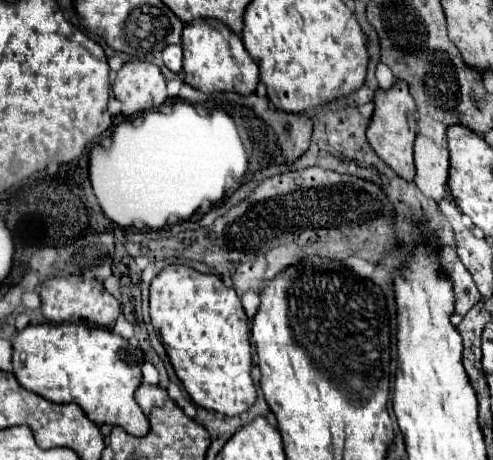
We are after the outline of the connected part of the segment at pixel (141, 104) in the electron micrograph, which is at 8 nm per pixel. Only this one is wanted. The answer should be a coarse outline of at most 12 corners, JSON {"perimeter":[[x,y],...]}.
{"perimeter":[[124,63],[112,89],[124,115],[158,109],[166,81],[154,63]]}

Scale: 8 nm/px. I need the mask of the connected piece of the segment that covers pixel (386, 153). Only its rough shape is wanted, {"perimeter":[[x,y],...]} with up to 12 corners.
{"perimeter":[[404,81],[374,93],[366,137],[376,155],[412,181],[414,99]]}

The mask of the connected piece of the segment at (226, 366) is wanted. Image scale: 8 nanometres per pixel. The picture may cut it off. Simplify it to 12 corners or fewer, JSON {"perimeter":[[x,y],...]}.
{"perimeter":[[186,265],[150,285],[150,319],[190,399],[256,401],[234,289]]}

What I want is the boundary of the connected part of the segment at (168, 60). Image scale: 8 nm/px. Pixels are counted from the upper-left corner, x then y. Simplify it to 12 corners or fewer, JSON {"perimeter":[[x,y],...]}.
{"perimeter":[[170,45],[162,51],[164,65],[180,73],[182,49]]}

